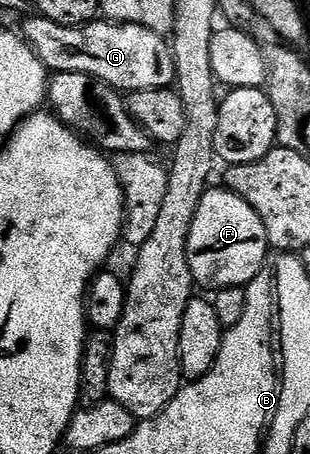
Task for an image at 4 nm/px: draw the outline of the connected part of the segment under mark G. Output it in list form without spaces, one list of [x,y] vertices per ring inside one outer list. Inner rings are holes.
[[[41,16],[33,17],[20,26],[20,33],[46,65],[47,71],[60,74],[84,72],[115,86],[119,92],[164,90],[175,85],[178,68],[174,47],[167,35],[131,22],[95,20],[86,26],[68,28],[52,24],[52,20]]]

